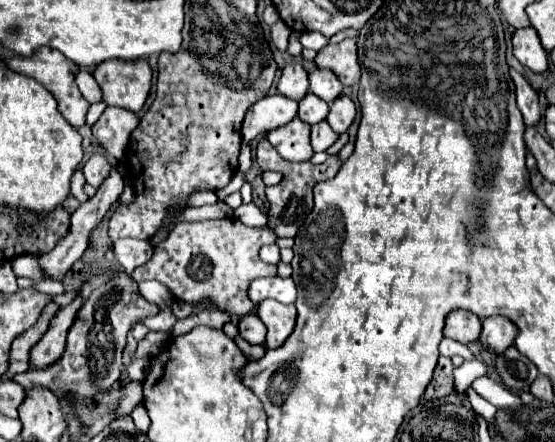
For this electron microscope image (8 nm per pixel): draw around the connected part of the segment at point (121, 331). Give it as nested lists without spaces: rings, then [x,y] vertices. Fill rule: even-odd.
[[[117,273],[107,281],[107,285],[97,287],[83,307],[77,311],[75,323],[67,335],[65,353],[53,367],[45,367],[41,371],[25,371],[25,375],[17,375],[17,381],[25,389],[45,387],[53,391],[59,399],[67,399],[73,407],[91,407],[95,409],[95,395],[109,391],[121,375],[121,353],[125,349],[127,331],[145,317],[157,315],[159,307],[143,299],[137,289],[137,283],[127,273]]]

